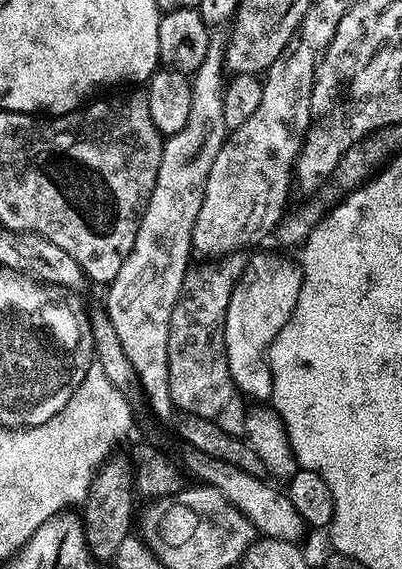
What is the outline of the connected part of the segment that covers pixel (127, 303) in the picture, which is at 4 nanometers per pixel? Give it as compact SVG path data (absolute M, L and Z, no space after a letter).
M217 40L210 41L209 47L207 48L207 56L203 60L203 64L199 64L199 68L195 73L193 73L193 75L191 75L193 91L191 92L191 112L187 116L187 124L183 124L183 128L179 128L179 132L170 134L164 139L161 148L161 159L159 160L159 176L155 180L155 188L151 192L151 200L147 204L147 208L141 217L139 232L135 232L135 244L131 248L131 252L127 256L127 260L123 260L123 268L119 268L119 272L115 276L115 280L108 283L107 290L109 290L109 295L106 296L105 303L103 303L103 309L105 313L108 314L111 324L115 324L115 332L119 335L119 344L123 344L123 352L127 354L127 360L131 362L131 368L137 377L136 385L139 387L139 390L141 386L141 390L145 393L145 398L149 401L149 406L153 409L153 414L157 418L171 417L170 419L172 419L175 414L175 407L173 405L173 401L171 400L171 392L169 391L169 373L167 372L167 336L169 335L169 320L171 318L171 312L175 308L175 304L177 303L178 298L180 298L181 291L187 282L187 273L185 274L185 268L189 264L189 254L191 255L191 249L193 247L193 225L199 216L199 208L203 204L207 176L211 172L211 164L215 160L215 156L219 152L219 148L225 142L227 127L225 121L223 120L223 81L226 74L224 45L222 45L220 41L217 43Z

